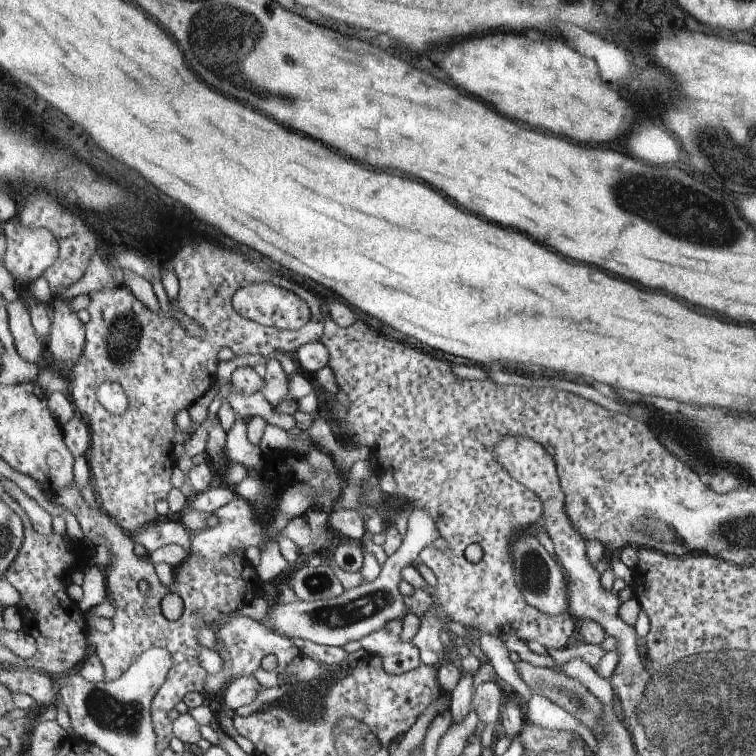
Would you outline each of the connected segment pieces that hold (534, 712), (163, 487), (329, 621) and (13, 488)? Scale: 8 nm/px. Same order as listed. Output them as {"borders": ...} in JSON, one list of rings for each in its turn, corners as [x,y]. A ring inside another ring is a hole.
{"borders":[[[[537,693],[531,694],[526,707],[529,723],[552,731],[577,731],[584,738],[590,753],[594,755],[597,752],[598,738],[594,732],[561,705]]],[[[211,242],[191,244],[191,246],[185,246],[183,250],[179,250],[177,256],[172,259],[172,266],[175,271],[179,287],[177,299],[170,301],[168,306],[162,307],[159,312],[151,312],[147,306],[143,306],[143,304],[137,300],[137,298],[135,298],[135,294],[132,294],[129,291],[129,288],[125,286],[115,287],[113,289],[108,289],[107,291],[100,291],[99,293],[89,295],[91,302],[89,303],[87,310],[90,313],[90,321],[86,324],[86,343],[84,352],[81,353],[80,361],[78,362],[77,366],[71,368],[67,372],[67,381],[69,382],[69,386],[71,386],[68,394],[72,399],[79,417],[81,417],[87,426],[90,426],[92,441],[91,450],[89,450],[89,455],[87,457],[88,461],[90,462],[93,489],[95,492],[97,492],[97,496],[99,496],[99,504],[101,504],[101,506],[112,516],[112,518],[117,521],[119,526],[122,526],[123,530],[131,535],[136,534],[139,532],[139,530],[145,528],[145,526],[162,519],[157,514],[157,502],[159,502],[159,500],[166,500],[168,494],[172,492],[173,482],[171,482],[171,476],[173,476],[173,472],[175,472],[175,468],[177,468],[177,456],[175,456],[175,452],[173,452],[173,446],[176,444],[174,438],[176,432],[178,431],[175,426],[175,418],[177,418],[177,414],[181,412],[182,408],[183,410],[189,410],[192,404],[195,404],[195,402],[203,397],[209,390],[212,390],[217,383],[217,368],[219,368],[219,362],[221,361],[219,358],[220,350],[223,347],[229,347],[231,350],[233,350],[233,352],[236,352],[237,355],[243,356],[244,354],[260,354],[266,359],[270,358],[273,355],[273,352],[277,352],[277,350],[280,352],[296,351],[301,353],[304,347],[321,343],[326,329],[326,318],[323,310],[324,302],[317,298],[313,292],[309,292],[309,290],[307,290],[307,288],[303,288],[301,284],[297,284],[294,281],[289,281],[287,278],[283,278],[283,276],[275,276],[275,274],[271,274],[269,270],[263,270],[263,268],[261,268],[261,266],[259,266],[255,260],[247,260],[247,258],[245,258],[243,254],[239,254],[239,252],[235,252],[235,254],[233,254],[233,250],[229,250],[229,248],[223,248],[223,246],[219,246],[219,244],[211,244]],[[253,283],[271,283],[277,285],[278,287],[283,287],[288,291],[297,293],[301,298],[304,298],[308,303],[311,304],[309,322],[298,329],[282,329],[277,327],[268,327],[267,325],[262,325],[261,323],[257,323],[250,318],[244,317],[240,312],[237,312],[237,309],[234,307],[234,296],[237,294],[237,292],[243,290],[245,287],[251,286]],[[172,310],[180,310],[192,318],[193,321],[197,322],[206,332],[204,340],[199,340],[199,338],[195,338],[195,336],[189,336],[189,334],[187,334],[187,330],[185,330],[185,328],[179,324],[179,320],[171,316]],[[106,382],[119,383],[123,387],[129,403],[128,409],[123,416],[110,413],[109,410],[106,409],[106,406],[102,404],[101,399],[98,397],[98,390],[101,388],[101,385],[104,385]]],[[[421,508],[408,509],[409,520],[405,536],[397,550],[387,557],[387,562],[381,565],[381,574],[377,580],[361,583],[358,587],[345,589],[337,598],[324,601],[302,601],[301,599],[287,603],[277,603],[269,608],[268,619],[261,620],[266,627],[275,632],[287,635],[289,638],[301,638],[322,645],[345,646],[351,640],[362,641],[371,633],[383,630],[391,621],[403,621],[408,615],[406,597],[401,594],[401,572],[413,560],[417,560],[422,550],[428,550],[430,544],[441,538],[439,527],[429,513]]],[[[5,478],[3,488],[10,497],[15,498],[25,508],[25,512],[29,514],[29,520],[31,520],[33,528],[39,534],[50,535],[52,533],[53,517],[47,510],[40,506],[33,498],[29,497],[27,492],[23,491],[12,480]]]]}

